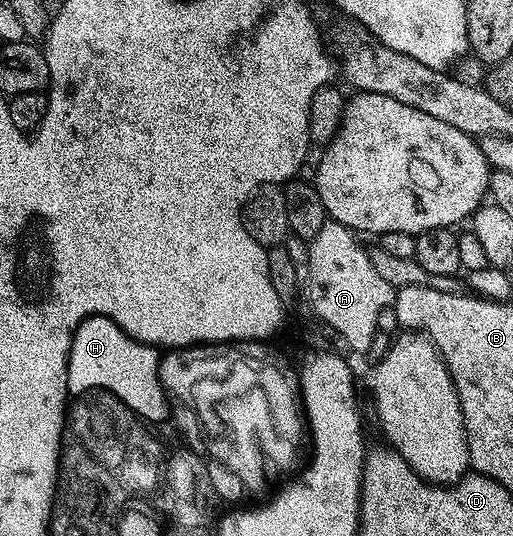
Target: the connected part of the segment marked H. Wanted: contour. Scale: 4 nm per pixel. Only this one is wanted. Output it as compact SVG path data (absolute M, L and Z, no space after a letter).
M90 314L73 328L67 361L67 392L101 388L118 399L127 394L127 334L109 316Z

